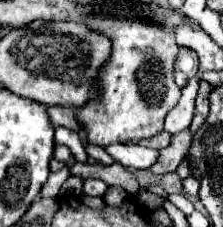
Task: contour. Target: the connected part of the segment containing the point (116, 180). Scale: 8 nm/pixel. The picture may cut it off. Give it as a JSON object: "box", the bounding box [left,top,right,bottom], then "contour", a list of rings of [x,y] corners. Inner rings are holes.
{"box":[70,163,139,193],"contour":[[[76,163],[72,168],[70,168],[70,176],[78,176],[78,178],[98,178],[106,182],[108,186],[121,186],[124,188],[128,186],[131,191],[126,191],[127,193],[137,193],[139,185],[130,171],[125,169],[122,165],[114,163],[110,166],[103,166],[101,164],[89,164],[89,163]]]}

